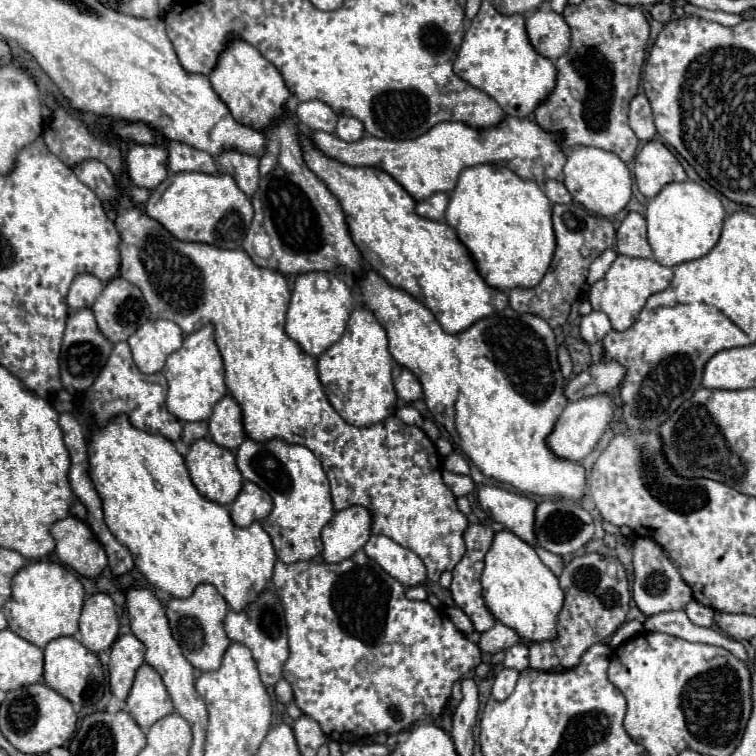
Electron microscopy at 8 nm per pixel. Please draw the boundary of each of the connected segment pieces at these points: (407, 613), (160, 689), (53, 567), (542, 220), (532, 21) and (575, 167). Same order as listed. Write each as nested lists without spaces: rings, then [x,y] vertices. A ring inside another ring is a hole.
[[[363,550],[355,552],[351,558],[339,562],[339,564],[329,564],[329,562],[295,562],[295,564],[275,564],[273,572],[273,590],[279,596],[283,608],[285,608],[285,622],[287,622],[287,640],[289,640],[289,658],[283,666],[283,678],[291,684],[295,704],[301,708],[301,712],[309,718],[313,718],[325,736],[329,740],[335,740],[339,744],[357,744],[363,742],[365,738],[373,734],[387,734],[387,746],[395,746],[399,742],[399,732],[407,732],[413,728],[415,722],[425,722],[433,720],[437,722],[439,728],[445,732],[451,732],[451,710],[449,710],[449,700],[451,700],[451,686],[467,676],[469,672],[475,670],[475,666],[481,662],[481,650],[477,644],[467,640],[465,634],[461,634],[453,622],[445,616],[441,616],[439,610],[435,610],[429,602],[413,602],[405,598],[405,588],[391,578],[375,560],[371,560]]]
[[[143,664],[137,670],[133,688],[127,696],[127,710],[143,730],[163,716],[173,714],[173,700],[167,694],[161,676],[149,664]]]
[[[29,562],[13,576],[13,594],[3,606],[9,630],[37,648],[45,648],[51,640],[61,636],[75,636],[79,632],[77,620],[83,608],[83,584],[73,570],[55,562]]]
[[[483,164],[463,170],[451,194],[445,222],[455,228],[477,272],[495,290],[533,288],[551,264],[555,252],[551,202],[539,184],[521,180],[505,166]]]
[[[537,10],[525,20],[525,26],[529,42],[537,50],[537,54],[549,60],[557,60],[559,56],[563,56],[563,52],[567,52],[571,32],[561,14],[553,10]]]
[[[581,146],[569,154],[563,174],[565,174],[565,186],[571,192],[571,196],[577,202],[581,202],[587,210],[591,210],[593,214],[615,216],[631,200],[631,190],[633,190],[631,172],[627,164],[619,160],[619,156],[615,156],[613,152],[591,148],[591,146]]]

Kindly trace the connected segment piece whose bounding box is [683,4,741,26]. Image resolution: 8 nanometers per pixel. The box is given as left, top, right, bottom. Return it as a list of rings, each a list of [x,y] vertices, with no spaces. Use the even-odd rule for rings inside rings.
[[[685,4],[683,6],[685,14],[693,14],[693,16],[701,16],[701,18],[707,18],[707,20],[713,20],[713,22],[719,22],[723,26],[735,26],[741,16],[737,14],[727,14],[727,12],[711,12],[711,10],[705,10],[705,8],[697,8],[697,6],[691,6],[691,4]]]

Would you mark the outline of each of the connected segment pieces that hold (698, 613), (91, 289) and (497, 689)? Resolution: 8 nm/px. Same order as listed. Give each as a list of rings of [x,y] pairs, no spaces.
[[[691,600],[691,602],[687,604],[685,612],[687,612],[687,616],[689,616],[689,620],[691,620],[693,624],[705,626],[705,628],[713,626],[713,610],[711,610],[709,606],[703,606],[703,604],[699,604],[697,600]]]
[[[81,274],[75,278],[75,282],[69,288],[67,304],[73,312],[81,310],[81,308],[91,308],[91,304],[99,298],[101,290],[103,290],[103,284],[95,276]]]
[[[501,668],[497,672],[497,678],[493,682],[493,690],[491,690],[491,696],[499,702],[503,702],[515,688],[517,684],[517,670],[511,670],[511,668]]]

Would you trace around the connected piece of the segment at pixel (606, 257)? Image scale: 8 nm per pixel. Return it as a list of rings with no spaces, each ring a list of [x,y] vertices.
[[[605,250],[601,256],[597,256],[597,258],[593,260],[591,268],[589,268],[589,278],[587,278],[587,282],[593,284],[593,282],[601,280],[601,278],[607,274],[607,270],[609,270],[609,266],[613,264],[615,258],[617,258],[615,250]]]

